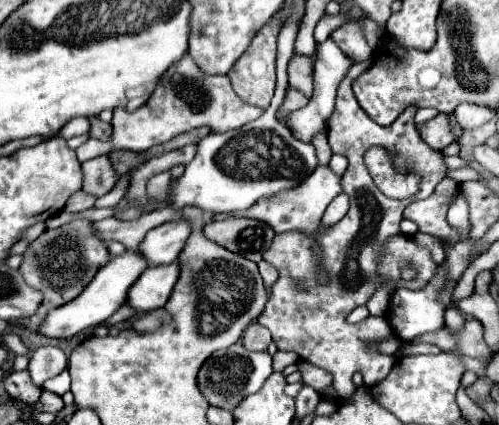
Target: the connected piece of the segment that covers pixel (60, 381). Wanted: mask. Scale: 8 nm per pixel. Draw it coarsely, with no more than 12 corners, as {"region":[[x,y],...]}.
{"region":[[69,373],[43,383],[43,389],[63,395],[69,391]]}

